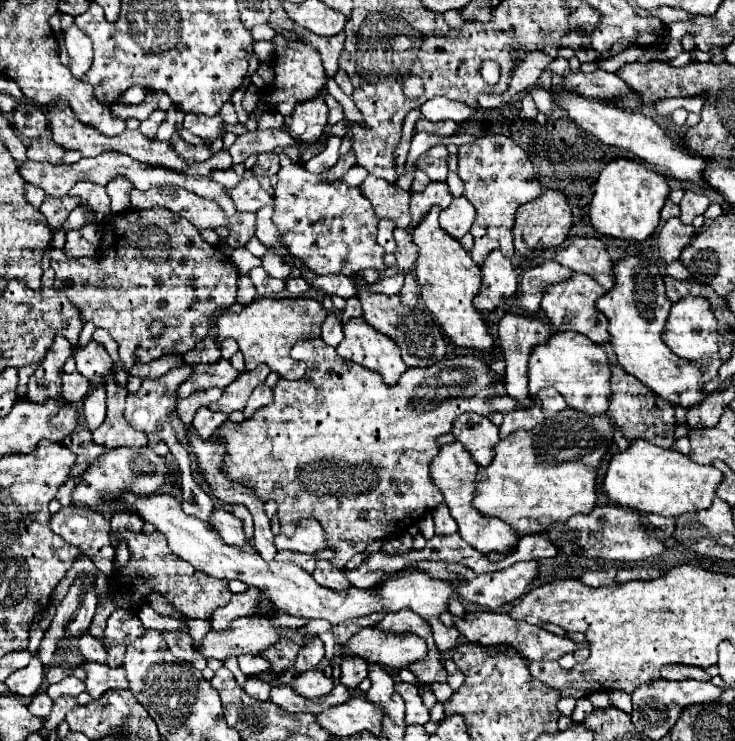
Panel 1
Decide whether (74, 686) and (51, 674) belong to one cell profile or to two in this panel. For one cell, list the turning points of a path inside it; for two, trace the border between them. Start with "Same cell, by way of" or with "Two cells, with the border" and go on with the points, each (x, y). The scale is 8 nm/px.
Two cells, with the border (50, 684), (60, 683), (60, 681), (63, 681), (66, 677), (69, 676), (76, 676), (79, 677), (81, 680), (84, 680)

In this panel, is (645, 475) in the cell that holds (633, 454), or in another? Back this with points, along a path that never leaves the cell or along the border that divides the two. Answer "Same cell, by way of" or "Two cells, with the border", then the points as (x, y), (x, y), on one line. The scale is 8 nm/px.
Same cell, by way of (640, 464)

